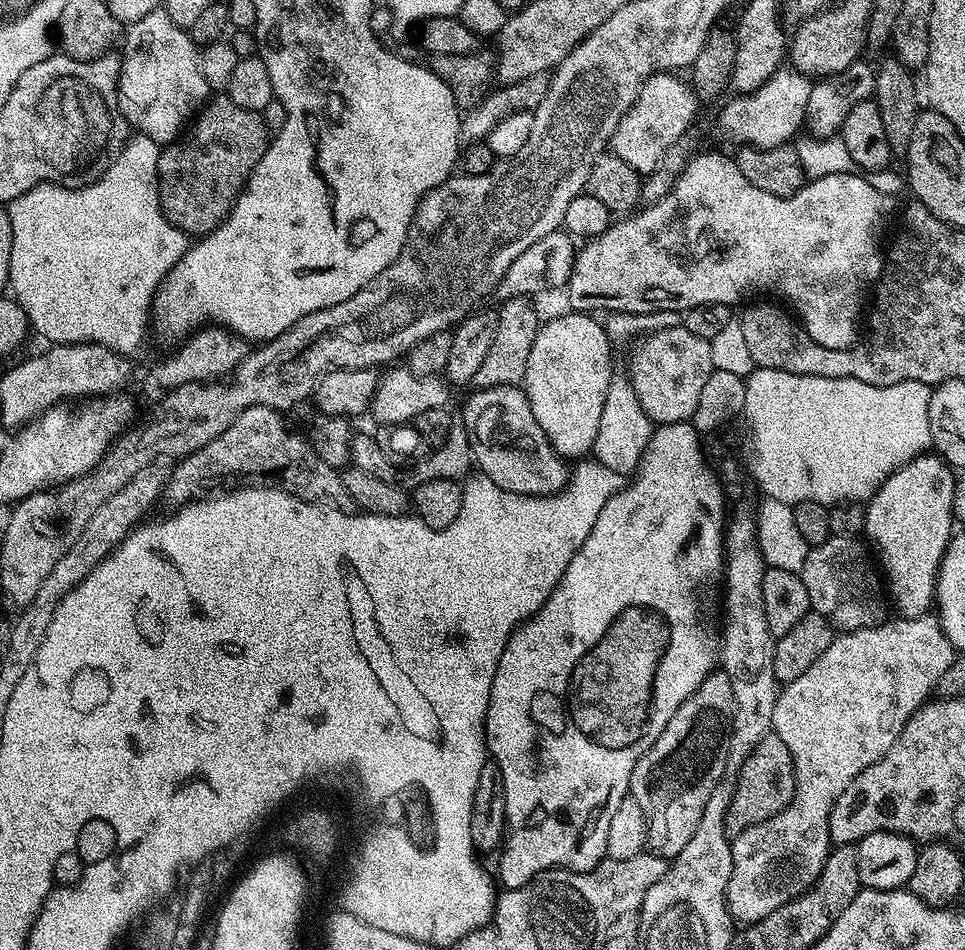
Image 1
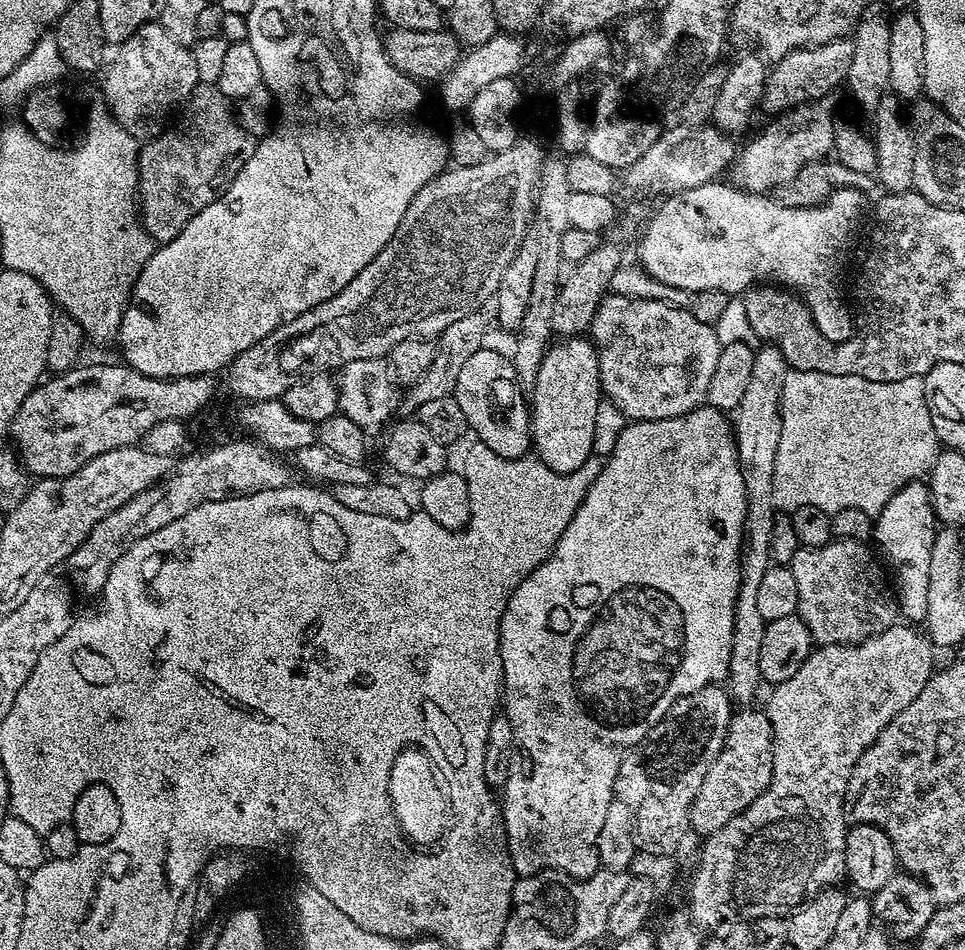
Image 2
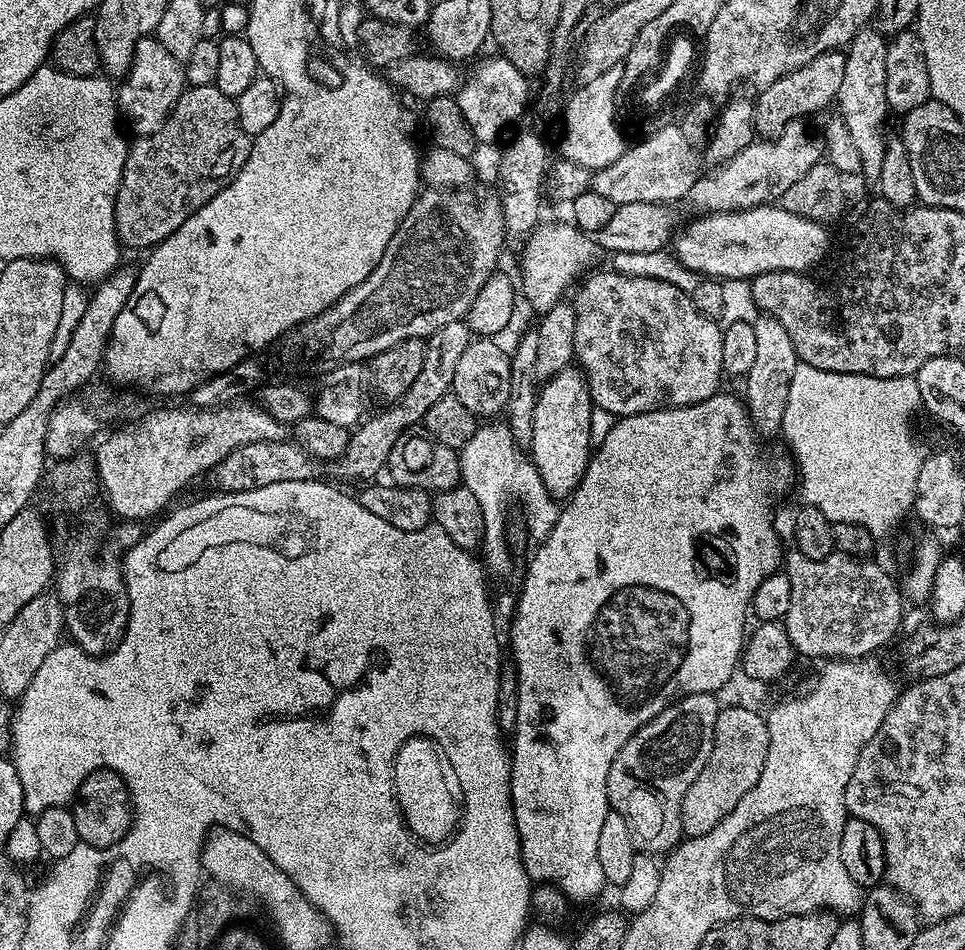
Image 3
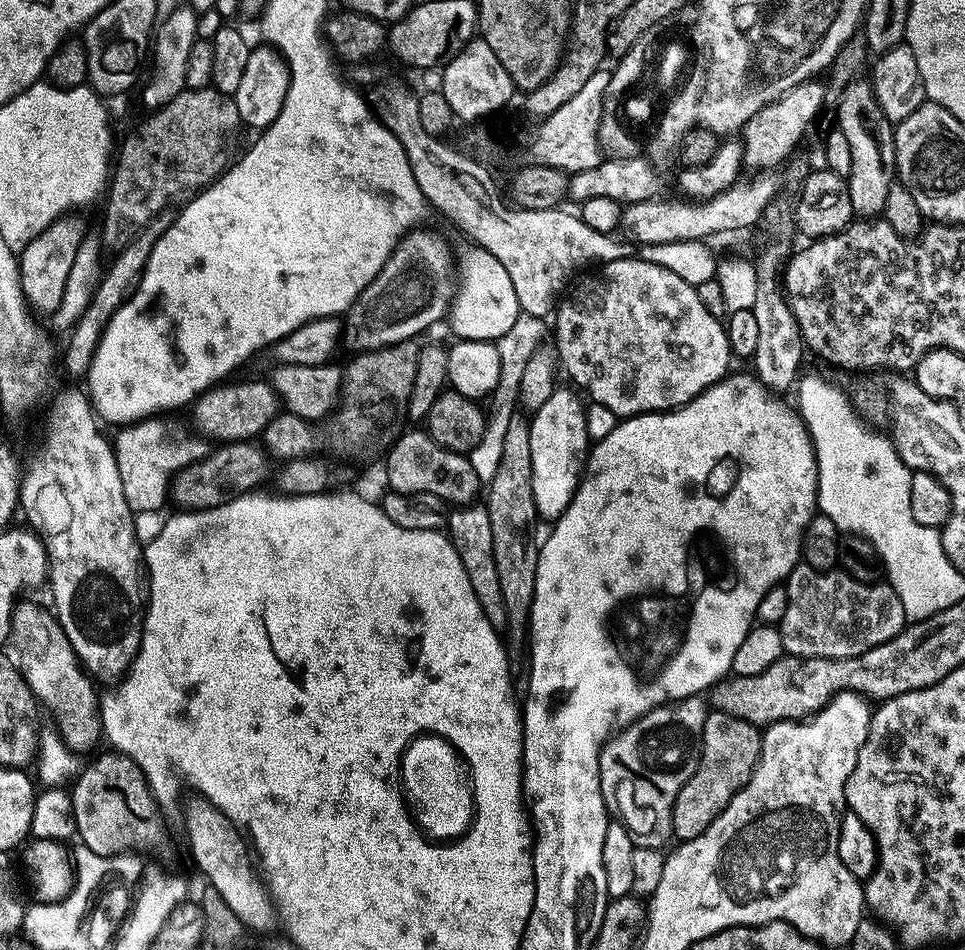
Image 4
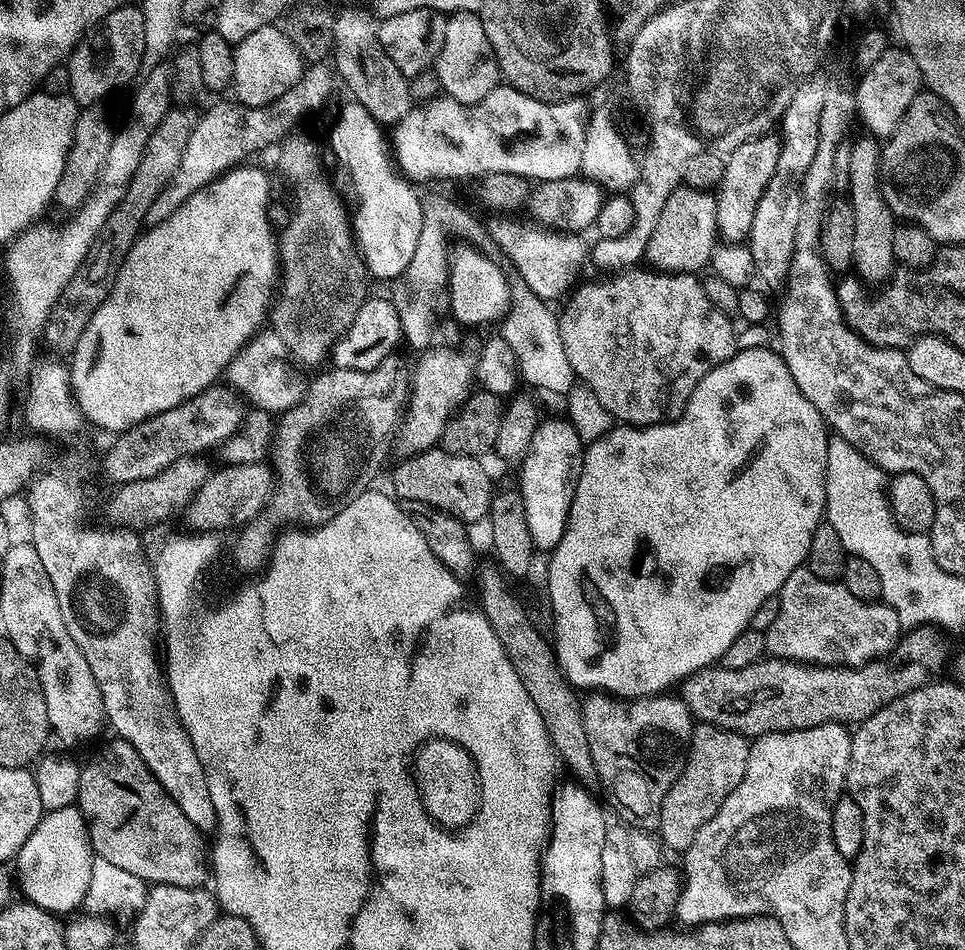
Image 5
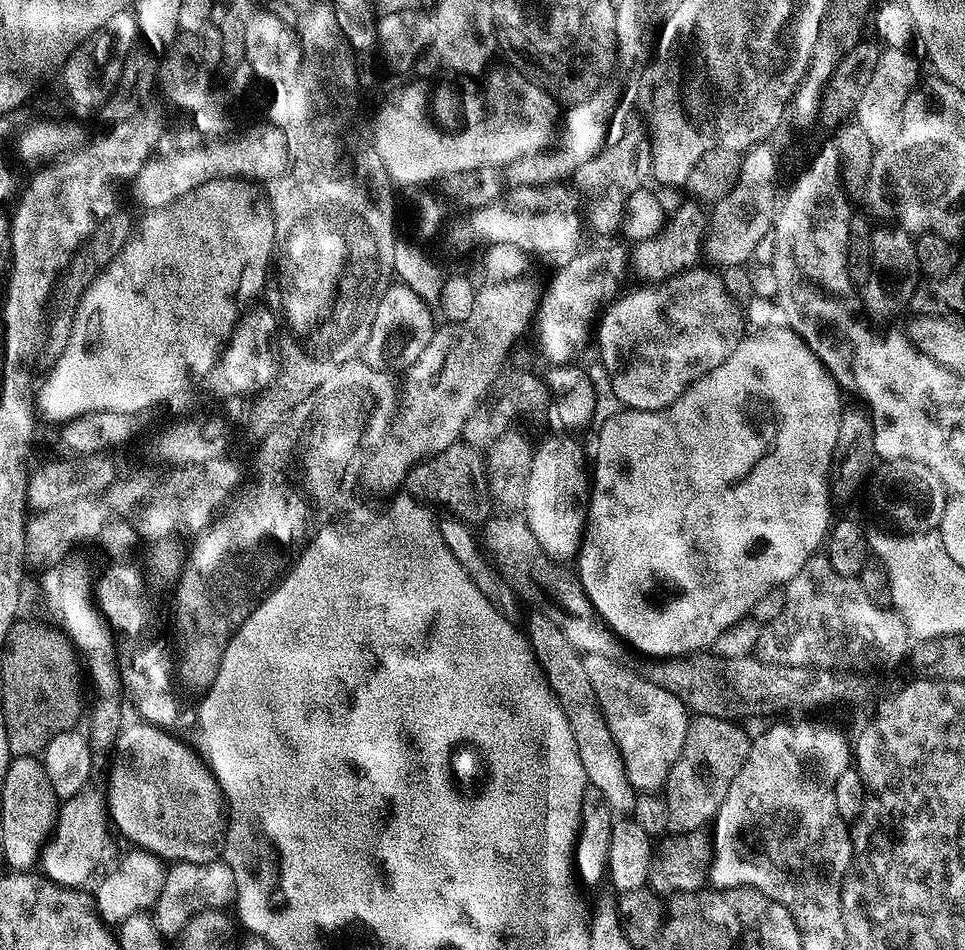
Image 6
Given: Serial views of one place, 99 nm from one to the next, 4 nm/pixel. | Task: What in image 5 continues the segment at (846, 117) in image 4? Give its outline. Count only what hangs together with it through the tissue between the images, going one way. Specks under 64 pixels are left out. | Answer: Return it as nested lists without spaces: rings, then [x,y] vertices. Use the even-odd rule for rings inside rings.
[[[871,134],[863,135],[851,141],[850,174],[846,189],[846,199],[854,210],[854,254],[851,267],[865,284],[876,286],[893,273],[896,264],[894,230],[898,220],[893,216],[880,189],[881,141]]]

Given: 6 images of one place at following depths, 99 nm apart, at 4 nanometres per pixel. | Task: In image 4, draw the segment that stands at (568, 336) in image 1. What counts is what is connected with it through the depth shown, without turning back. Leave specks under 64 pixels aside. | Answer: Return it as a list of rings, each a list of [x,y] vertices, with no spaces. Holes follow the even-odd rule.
[[[557,387],[554,394],[544,405],[531,415],[529,423],[530,453],[533,459],[533,498],[534,506],[541,521],[554,522],[570,506],[580,477],[584,475],[584,466],[588,462],[590,439],[587,434],[587,414],[585,401],[580,401],[570,389]]]

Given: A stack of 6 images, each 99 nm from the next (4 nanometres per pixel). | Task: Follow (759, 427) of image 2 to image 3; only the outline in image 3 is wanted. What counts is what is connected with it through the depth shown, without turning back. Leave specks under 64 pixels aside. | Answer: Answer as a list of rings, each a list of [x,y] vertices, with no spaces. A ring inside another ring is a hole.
[[[760,314],[754,321],[755,337],[758,342],[754,366],[746,375],[748,382],[748,400],[746,407],[752,417],[752,427],[761,437],[772,436],[784,426],[786,402],[790,398],[790,382],[798,363],[798,353],[790,338],[788,328],[781,320],[771,314]]]

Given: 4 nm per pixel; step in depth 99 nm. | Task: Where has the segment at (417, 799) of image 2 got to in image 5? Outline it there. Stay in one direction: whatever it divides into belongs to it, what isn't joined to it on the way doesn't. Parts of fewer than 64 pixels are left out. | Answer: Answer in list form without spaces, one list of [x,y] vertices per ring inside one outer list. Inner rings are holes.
[[[440,737],[424,741],[412,756],[412,772],[424,809],[432,820],[448,831],[466,824],[476,808],[475,777],[464,752]]]

